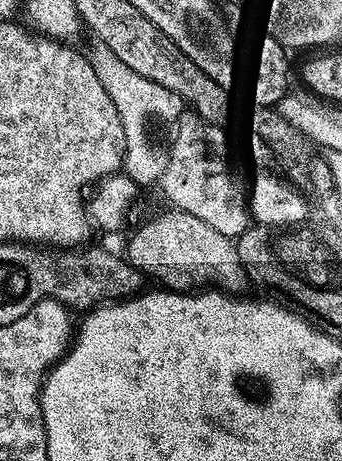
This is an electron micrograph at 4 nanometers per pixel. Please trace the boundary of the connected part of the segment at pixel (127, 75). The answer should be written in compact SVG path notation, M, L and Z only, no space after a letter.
M104 48L97 50L95 56L92 55L91 58L94 74L97 76L101 87L105 90L105 94L112 100L113 106L116 107L117 114L120 115L122 128L127 128L127 133L125 134L129 134L129 144L126 146L126 150L131 150L131 154L129 154L129 165L124 167L124 171L135 184L141 186L145 180L153 178L153 172L149 168L143 168L143 166L149 166L147 162L151 162L151 152L147 148L141 148L143 146L141 134L143 134L143 122L145 122L143 114L145 114L145 111L147 114L154 115L173 114L185 102L179 95L173 94L171 90L166 90L165 87L158 85L157 82L152 82L149 78L144 78L135 70L130 69L112 51Z

